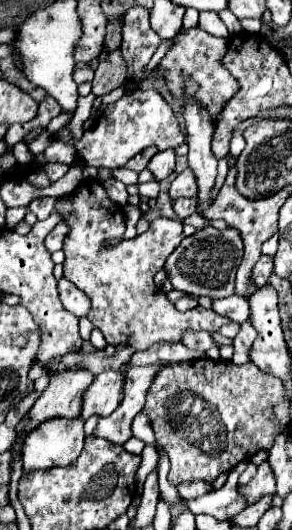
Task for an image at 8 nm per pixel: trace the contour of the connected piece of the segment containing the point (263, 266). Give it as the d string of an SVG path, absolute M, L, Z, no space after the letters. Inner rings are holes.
M262 255L260 259L258 259L258 263L254 265L254 269L252 269L252 277L254 277L254 283L256 285L266 285L268 283L268 277L272 275L272 271L274 271L274 259L272 257L266 257L266 255Z

